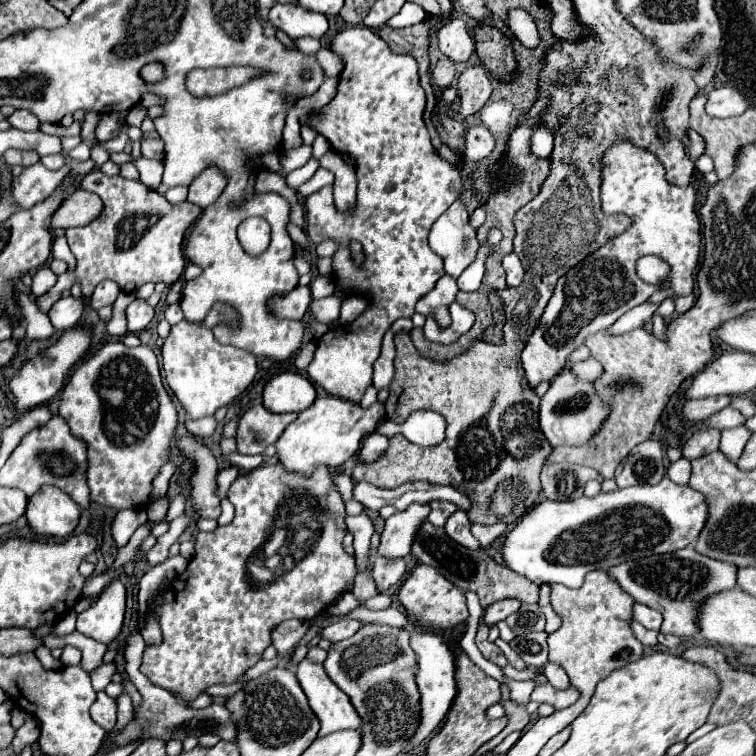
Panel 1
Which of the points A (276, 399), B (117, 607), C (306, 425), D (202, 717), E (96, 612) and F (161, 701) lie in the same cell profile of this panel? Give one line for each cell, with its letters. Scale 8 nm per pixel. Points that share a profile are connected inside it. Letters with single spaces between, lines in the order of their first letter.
A
B E
C
D F

